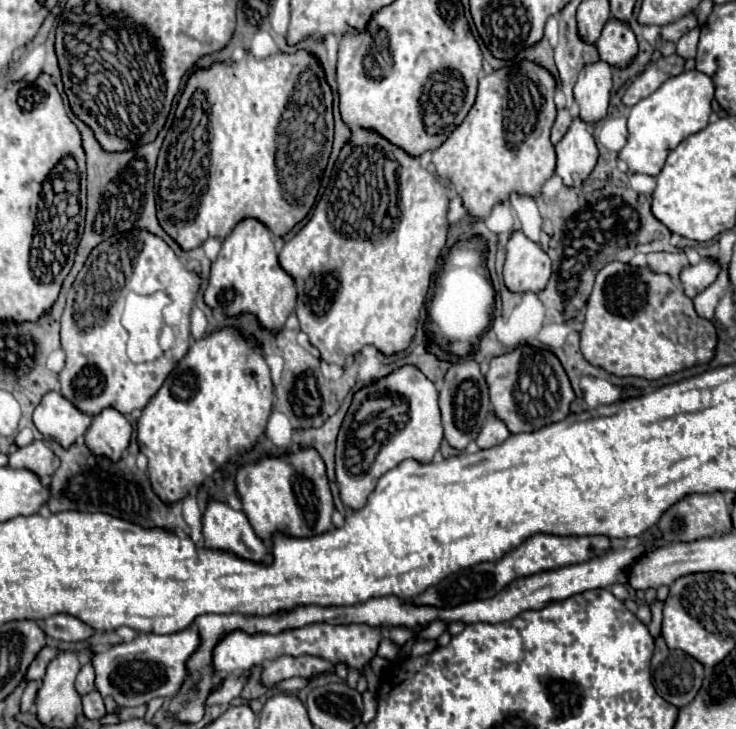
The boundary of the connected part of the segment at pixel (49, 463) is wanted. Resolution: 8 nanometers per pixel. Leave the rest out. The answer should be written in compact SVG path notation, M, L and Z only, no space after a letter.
M34 441L28 447L20 447L20 449L12 451L8 465L12 469L28 469L28 471L36 473L40 479L44 479L44 477L52 477L56 473L56 469L60 467L60 461L46 443Z

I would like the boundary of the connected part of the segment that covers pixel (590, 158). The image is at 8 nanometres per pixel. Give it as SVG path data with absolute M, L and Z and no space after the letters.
M578 117L572 121L568 133L556 145L556 175L566 187L578 187L592 173L598 149L592 137L592 127Z

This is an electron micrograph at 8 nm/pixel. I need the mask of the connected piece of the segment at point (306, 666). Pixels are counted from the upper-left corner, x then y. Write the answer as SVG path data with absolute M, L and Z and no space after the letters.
M300 655L300 657L278 657L264 665L260 673L262 685L274 691L274 686L280 681L292 679L292 677L310 677L314 673L332 673L332 663L320 657L312 655Z

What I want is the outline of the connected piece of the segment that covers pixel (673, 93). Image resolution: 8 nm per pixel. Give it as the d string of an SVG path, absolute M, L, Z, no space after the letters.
M684 71L678 77L666 81L650 97L642 99L630 109L628 115L628 143L618 153L618 157L628 165L632 173L658 175L666 157L672 149L678 147L682 139L704 129L712 113L714 83L700 71Z

